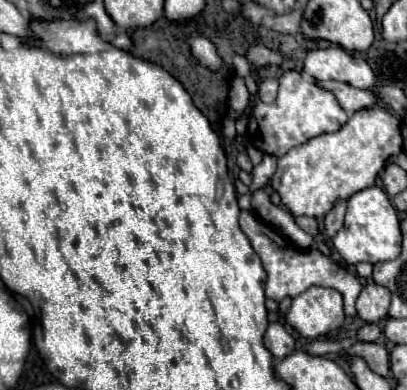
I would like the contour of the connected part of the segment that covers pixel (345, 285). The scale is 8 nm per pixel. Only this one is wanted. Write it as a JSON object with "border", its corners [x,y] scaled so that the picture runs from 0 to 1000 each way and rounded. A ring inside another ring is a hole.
{"border":[[[595,541],[590,546],[590,587],[600,592],[600,603],[614,613],[624,644],[634,649],[634,659],[644,664],[644,685],[658,700],[658,721],[654,721],[654,762],[693,772],[703,756],[727,762],[732,751],[752,746],[767,731],[796,731],[796,736],[816,736],[826,746],[840,751],[845,777],[850,777],[850,808],[855,813],[875,813],[875,762],[885,756],[885,721],[860,705],[850,690],[830,685],[816,674],[811,659],[781,649],[776,638],[757,638],[757,644],[737,644],[722,628],[713,628],[708,618],[698,618],[698,608],[668,587],[663,577],[654,577],[629,546],[619,541]]]}

